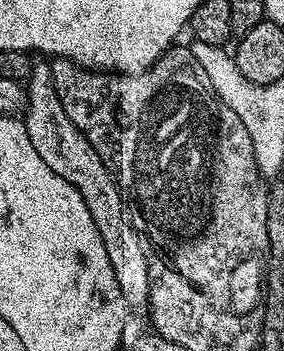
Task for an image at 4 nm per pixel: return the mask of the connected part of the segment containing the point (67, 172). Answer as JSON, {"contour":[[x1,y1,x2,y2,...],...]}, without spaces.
{"contour":[[49,62,33,64,27,84,27,99,22,117,28,139,35,146,36,153,44,160,44,165,63,177,77,189,84,198,88,213,100,232,108,261,112,264,116,281,119,282,123,302,130,308,142,310,149,304,150,278,148,277,149,254,141,234,132,223,126,222,126,202,118,187,117,178,109,164,103,162,87,138,68,120,64,107,56,94]]}

